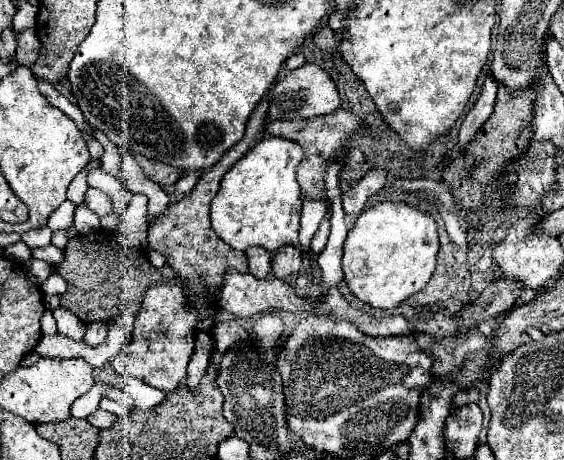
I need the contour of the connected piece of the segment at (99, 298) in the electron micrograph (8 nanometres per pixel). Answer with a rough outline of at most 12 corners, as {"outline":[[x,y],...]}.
{"outline":[[114,232],[68,240],[60,306],[82,322],[138,314],[176,278]]}

